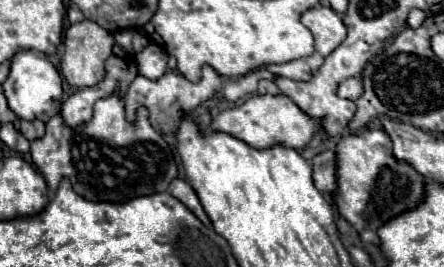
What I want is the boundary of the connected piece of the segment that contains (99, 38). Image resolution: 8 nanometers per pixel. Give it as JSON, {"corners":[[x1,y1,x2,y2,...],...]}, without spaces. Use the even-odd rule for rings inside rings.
{"corners":[[84,20,84,22,72,24,66,30,64,56,62,56,62,74,68,80,68,84,76,86,76,88,98,84,106,76,104,62,112,54,112,46,114,46,114,36,108,30,104,30,102,26,98,26,96,22]]}

